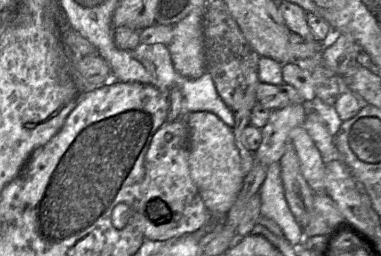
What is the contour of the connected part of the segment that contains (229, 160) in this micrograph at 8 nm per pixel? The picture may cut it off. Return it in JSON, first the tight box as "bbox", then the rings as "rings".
{"bbox":[183,112,245,214],"rings":[[[192,112],[183,117],[189,129],[189,166],[192,180],[209,212],[228,214],[245,178],[233,130],[210,112]]]}

